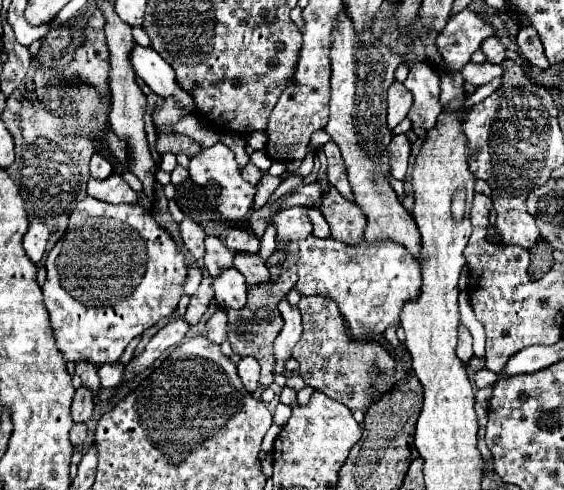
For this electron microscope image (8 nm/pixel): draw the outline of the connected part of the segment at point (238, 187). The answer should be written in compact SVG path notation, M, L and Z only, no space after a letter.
M215 143L213 147L207 147L197 157L193 157L191 165L189 165L189 175L197 185L207 185L209 181L215 181L215 183L219 183L219 187L223 187L221 197L219 197L219 213L223 215L225 221L243 221L247 217L247 211L253 205L255 187L247 185L243 181L239 169L237 169L235 155L225 143Z

